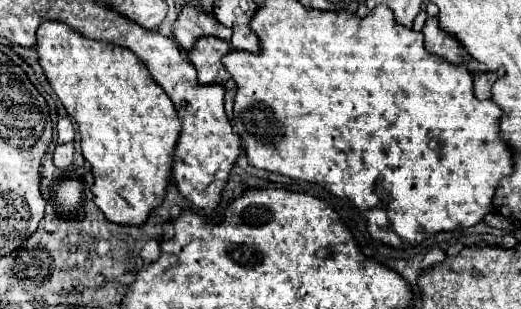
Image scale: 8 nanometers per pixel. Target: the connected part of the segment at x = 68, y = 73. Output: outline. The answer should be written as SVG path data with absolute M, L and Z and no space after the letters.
M43 21L39 25L35 49L39 55L39 65L43 67L43 73L49 79L53 91L61 99L69 117L79 125L81 151L83 157L91 163L95 177L91 187L95 205L113 223L141 225L149 211L161 205L165 187L171 179L171 153L181 129L181 121L171 99L153 81L147 65L135 53L131 53L131 49L115 43L93 41L59 21Z

